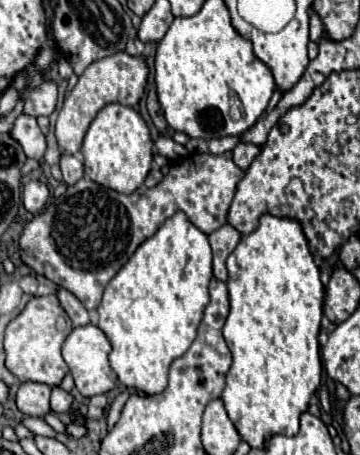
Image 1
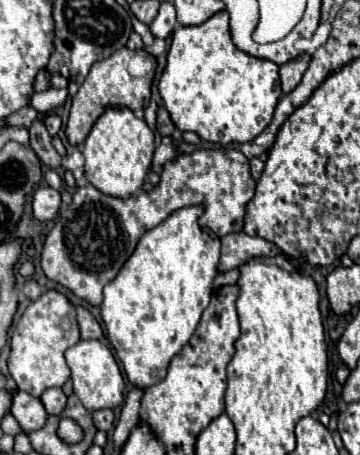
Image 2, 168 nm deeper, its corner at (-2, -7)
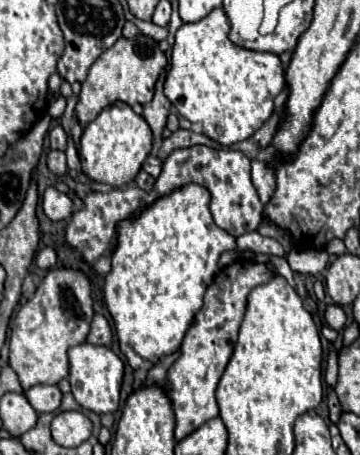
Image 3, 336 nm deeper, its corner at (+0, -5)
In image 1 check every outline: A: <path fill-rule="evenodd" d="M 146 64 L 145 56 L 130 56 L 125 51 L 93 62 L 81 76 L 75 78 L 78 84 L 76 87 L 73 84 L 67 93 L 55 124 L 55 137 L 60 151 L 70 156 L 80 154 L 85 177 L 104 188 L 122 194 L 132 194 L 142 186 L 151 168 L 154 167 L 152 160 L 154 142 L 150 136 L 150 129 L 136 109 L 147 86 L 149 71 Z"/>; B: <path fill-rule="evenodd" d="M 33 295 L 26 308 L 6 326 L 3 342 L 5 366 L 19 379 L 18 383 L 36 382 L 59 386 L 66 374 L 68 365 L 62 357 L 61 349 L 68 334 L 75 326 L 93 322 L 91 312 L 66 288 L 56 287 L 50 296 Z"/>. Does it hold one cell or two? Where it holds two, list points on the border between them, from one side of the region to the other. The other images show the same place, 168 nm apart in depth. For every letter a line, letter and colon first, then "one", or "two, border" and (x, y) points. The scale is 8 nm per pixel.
A: two, border (135, 107), (116, 102), (108, 103), (87, 127), (79, 147), (79, 153)
B: two, border (53, 291), (59, 301), (59, 305), (74, 326)

